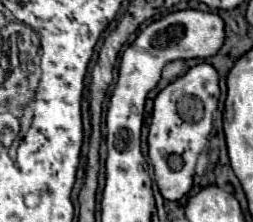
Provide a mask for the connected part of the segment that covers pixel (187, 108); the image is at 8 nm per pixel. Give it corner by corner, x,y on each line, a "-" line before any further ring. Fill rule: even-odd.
198,63
190,67
182,77
166,85
154,99
152,123
148,133
148,157
154,167
156,185
164,195
164,199
178,201
190,191
196,159
202,147
208,143
208,133
212,129
212,113
218,107
218,97
220,97
220,87
216,69
208,63
-
172,155
178,155
184,161
182,169
178,171
170,169
168,159

